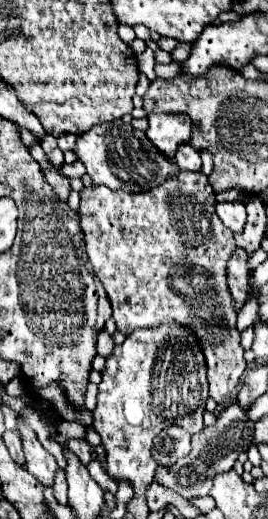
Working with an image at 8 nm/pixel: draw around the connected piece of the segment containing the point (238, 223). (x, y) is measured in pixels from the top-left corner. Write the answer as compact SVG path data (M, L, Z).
M217 202L215 204L217 216L231 232L241 232L245 226L245 204L243 202Z

